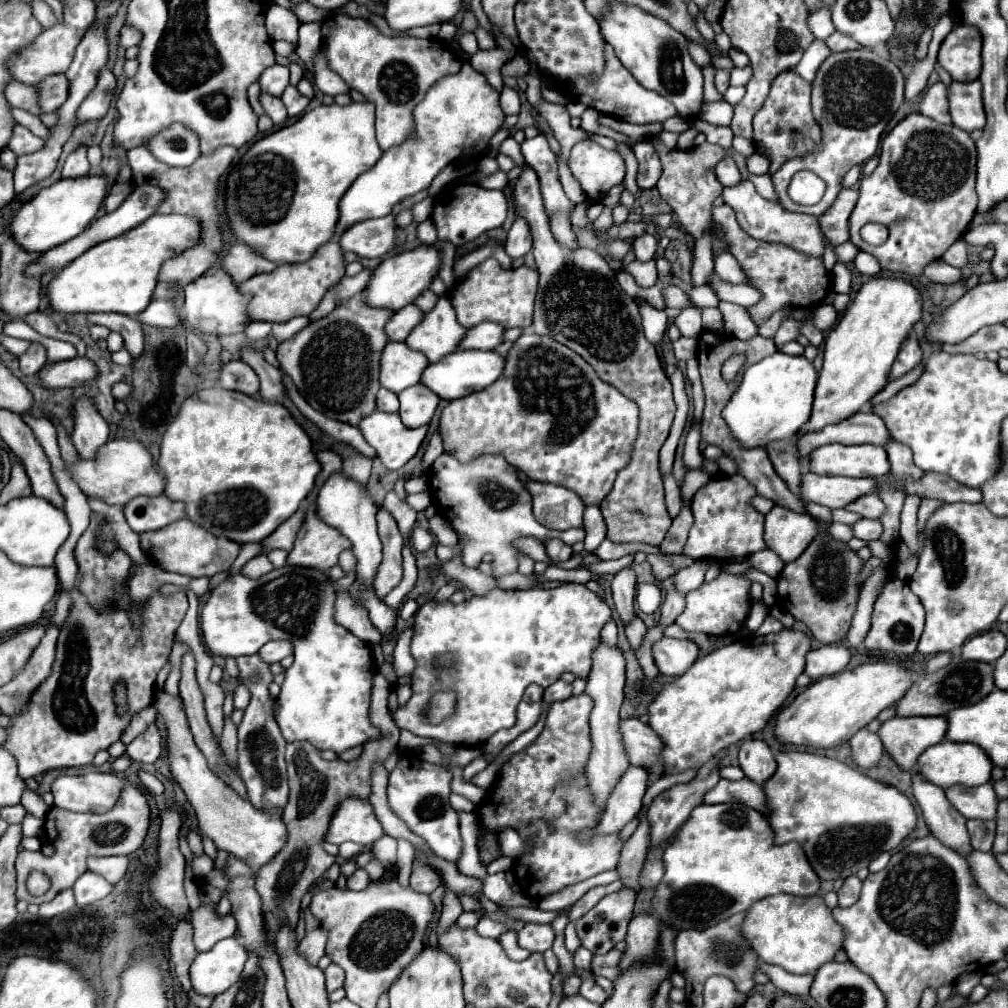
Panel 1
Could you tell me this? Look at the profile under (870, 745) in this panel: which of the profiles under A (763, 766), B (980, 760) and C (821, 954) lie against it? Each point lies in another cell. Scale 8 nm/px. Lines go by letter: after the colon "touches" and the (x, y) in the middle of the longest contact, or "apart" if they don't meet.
A: apart
B: apart
C: apart

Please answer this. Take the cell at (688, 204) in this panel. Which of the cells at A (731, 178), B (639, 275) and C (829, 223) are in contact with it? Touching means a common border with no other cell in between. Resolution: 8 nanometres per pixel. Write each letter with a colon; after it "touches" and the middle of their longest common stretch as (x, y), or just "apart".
A: touches (715, 173)
B: apart
C: apart

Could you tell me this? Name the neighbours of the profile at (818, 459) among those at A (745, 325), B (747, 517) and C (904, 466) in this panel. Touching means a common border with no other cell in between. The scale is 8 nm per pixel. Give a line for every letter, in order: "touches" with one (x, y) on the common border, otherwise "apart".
A: apart
B: apart
C: touches (887, 459)

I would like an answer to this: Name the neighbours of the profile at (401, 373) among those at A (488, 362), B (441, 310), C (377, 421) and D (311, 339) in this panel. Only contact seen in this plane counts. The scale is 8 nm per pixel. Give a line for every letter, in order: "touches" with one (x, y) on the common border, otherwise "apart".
A: touches (423, 372)
B: touches (418, 350)
C: apart
D: touches (379, 365)

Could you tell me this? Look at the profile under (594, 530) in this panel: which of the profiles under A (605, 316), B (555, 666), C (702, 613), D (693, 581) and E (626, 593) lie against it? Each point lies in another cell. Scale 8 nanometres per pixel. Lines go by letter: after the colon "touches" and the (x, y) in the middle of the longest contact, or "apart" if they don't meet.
A: touches (604, 520)
B: apart
C: apart
D: apart
E: apart

